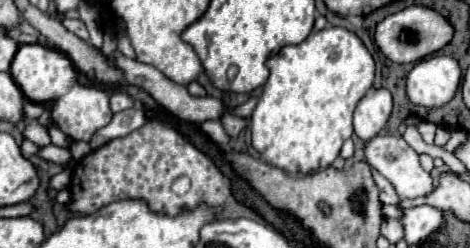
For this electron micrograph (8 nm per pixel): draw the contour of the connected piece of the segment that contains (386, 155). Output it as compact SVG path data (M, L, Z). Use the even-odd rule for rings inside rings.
M376 135L374 139L366 143L364 153L366 153L366 161L370 163L370 167L374 167L380 175L384 175L394 185L400 199L428 197L434 191L432 175L422 169L418 153L402 139L402 135Z

